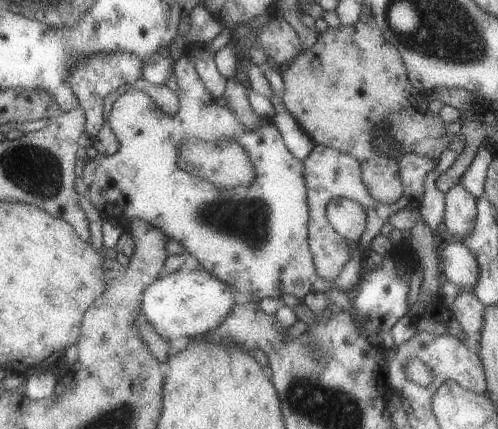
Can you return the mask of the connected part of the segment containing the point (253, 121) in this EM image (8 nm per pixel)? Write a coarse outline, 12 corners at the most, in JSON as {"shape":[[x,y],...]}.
{"shape":[[237,77],[226,79],[223,97],[243,128],[259,126],[247,101],[248,88]]}

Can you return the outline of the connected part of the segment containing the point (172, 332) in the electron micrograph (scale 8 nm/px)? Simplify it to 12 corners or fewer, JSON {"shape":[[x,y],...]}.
{"shape":[[205,269],[162,274],[141,315],[167,341],[225,320],[230,287]]}

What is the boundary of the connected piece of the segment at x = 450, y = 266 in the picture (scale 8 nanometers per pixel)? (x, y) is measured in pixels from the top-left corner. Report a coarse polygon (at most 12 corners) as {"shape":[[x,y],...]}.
{"shape":[[455,240],[437,256],[443,282],[477,284],[473,252]]}

